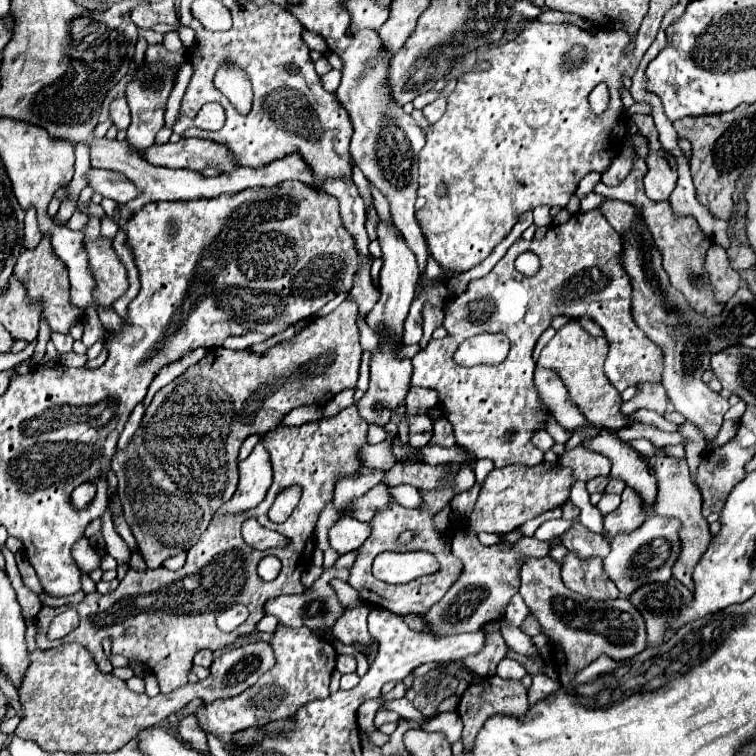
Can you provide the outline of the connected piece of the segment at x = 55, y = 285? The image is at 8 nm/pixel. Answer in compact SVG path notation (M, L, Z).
M45 234L43 236L43 242L35 248L35 252L41 252L41 254L35 254L35 256L27 256L27 252L33 252L33 250L25 250L21 252L21 256L17 258L17 264L15 264L15 274L19 280L23 280L27 284L27 290L29 290L29 296L31 298L41 298L43 302L43 316L47 318L49 326L53 332L69 332L71 324L83 314L83 310L79 308L73 308L71 302L69 302L69 278L67 278L67 268L61 264L61 260L55 256L51 244L49 244L49 236Z

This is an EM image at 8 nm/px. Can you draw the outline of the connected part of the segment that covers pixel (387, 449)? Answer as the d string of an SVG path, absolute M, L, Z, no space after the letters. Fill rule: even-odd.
M389 436L377 446L365 444L365 448L361 451L361 463L367 466L377 466L379 470L387 472L397 462L391 448L393 448L393 436Z

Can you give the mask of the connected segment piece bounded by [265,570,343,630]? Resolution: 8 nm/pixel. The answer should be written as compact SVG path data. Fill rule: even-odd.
M323 572L321 580L315 582L309 590L297 596L279 596L275 600L267 600L265 614L271 614L283 626L299 628L331 628L335 618L343 612L343 606L337 602L335 592L329 586L333 572Z

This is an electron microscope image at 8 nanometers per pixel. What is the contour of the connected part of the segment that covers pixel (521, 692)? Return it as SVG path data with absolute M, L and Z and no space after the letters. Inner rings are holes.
M491 676L491 678L485 678L483 682L479 684L471 684L461 702L459 702L459 716L463 720L463 746L465 748L471 748L471 744L475 744L475 736L477 732L483 728L485 720L495 716L495 714L503 714L503 716L523 716L523 712L527 712L529 708L529 702L527 702L527 690L523 688L521 682L509 682L509 680L503 680L499 676Z

